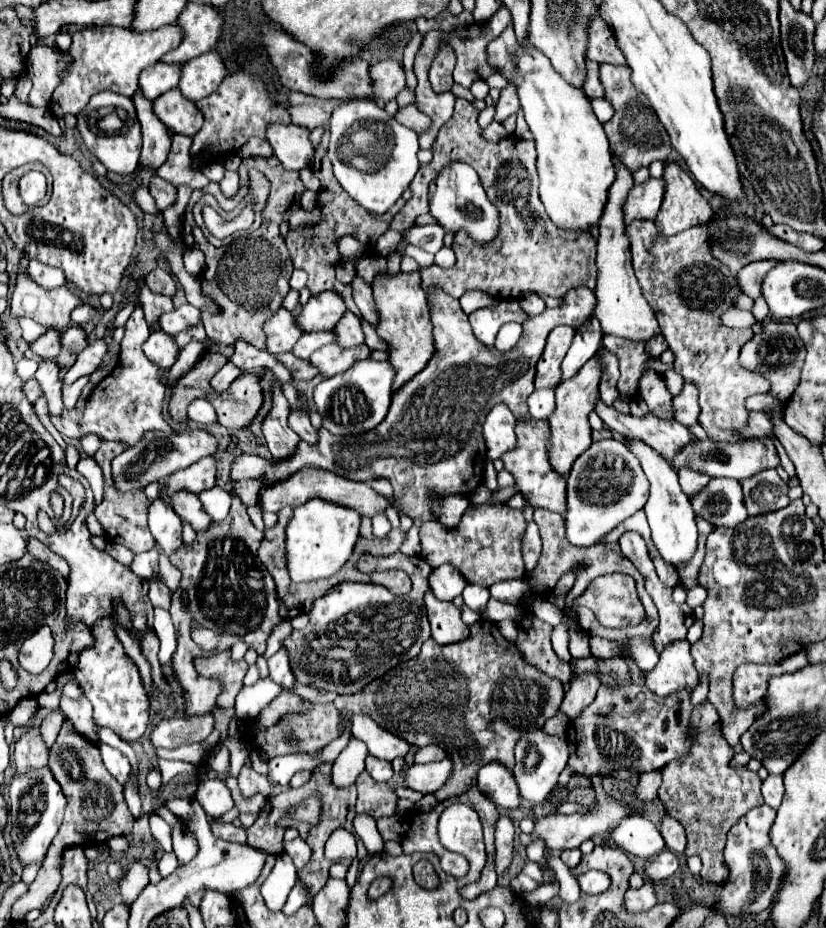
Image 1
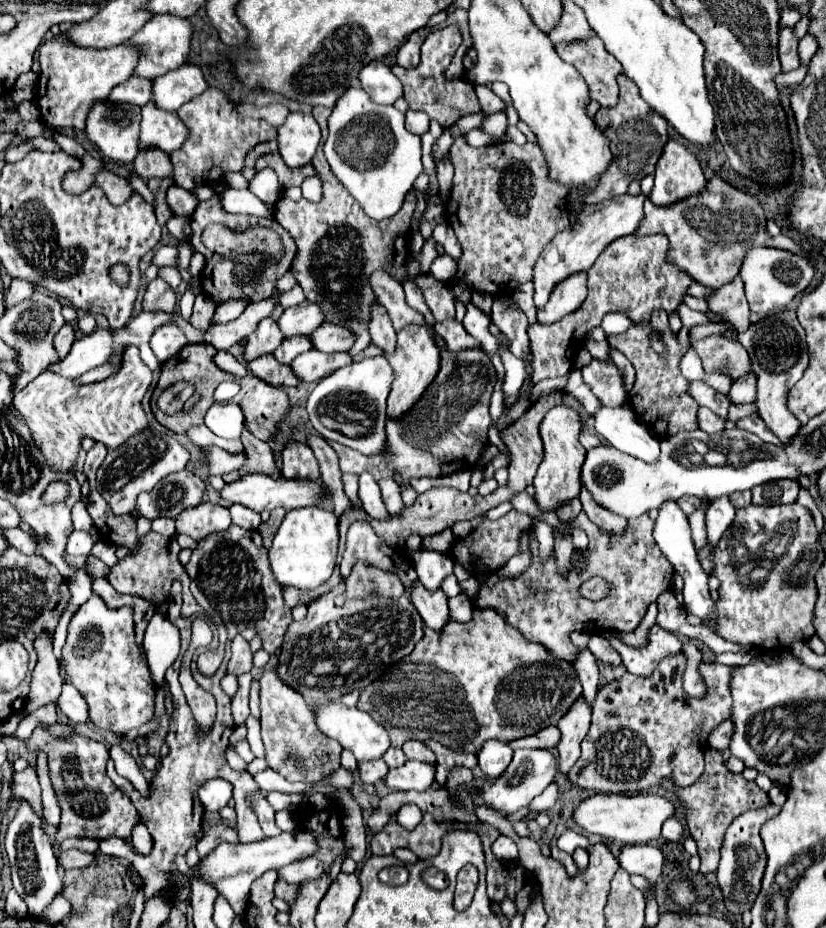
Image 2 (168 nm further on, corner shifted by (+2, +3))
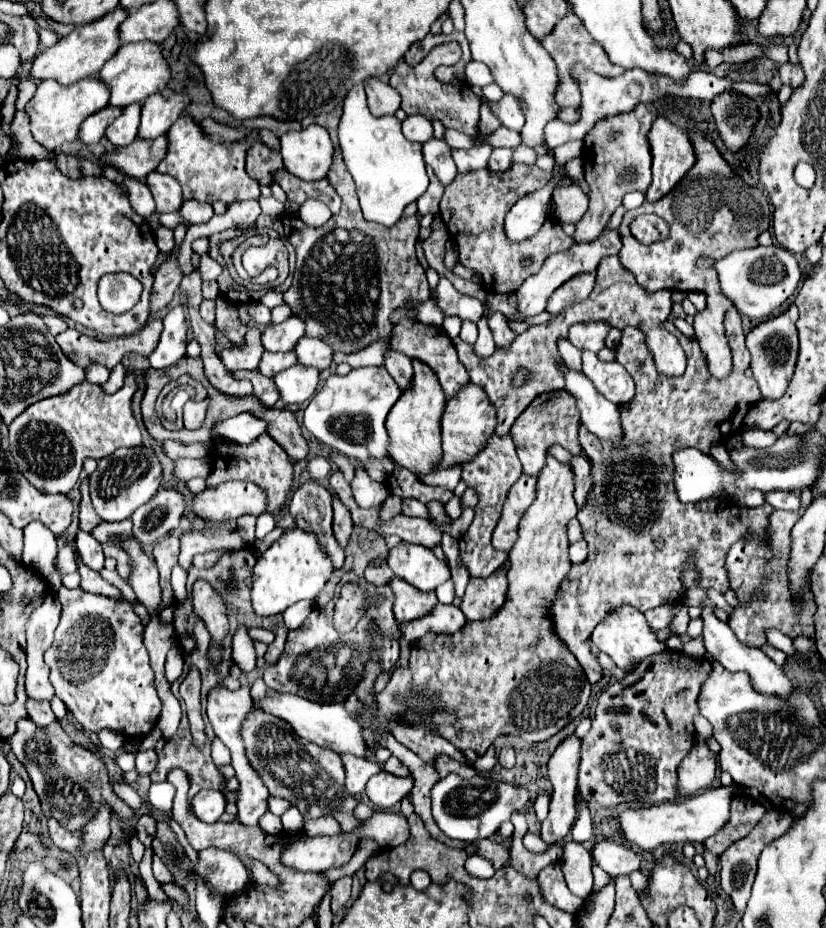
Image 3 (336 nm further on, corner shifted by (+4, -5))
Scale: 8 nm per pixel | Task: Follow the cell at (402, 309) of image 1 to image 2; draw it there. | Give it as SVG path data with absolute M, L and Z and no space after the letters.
M430 324L422 328L402 328L396 332L396 336L398 336L398 342L396 342L394 352L384 354L394 370L394 382L392 382L390 396L388 396L390 418L400 418L402 412L406 412L406 408L410 408L410 404L414 404L414 400L418 400L418 396L426 390L426 384L434 380L440 368L440 350L434 340L434 334L430 332Z

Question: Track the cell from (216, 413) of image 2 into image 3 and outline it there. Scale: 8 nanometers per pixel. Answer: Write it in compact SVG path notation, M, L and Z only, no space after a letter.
M248 412L244 414L238 414L234 418L228 418L228 420L222 420L216 424L216 434L214 438L216 440L232 440L232 442L238 442L238 444L248 444L252 440L256 440L256 436L260 436L260 432L266 432L268 430L268 422L262 420L262 418L256 418Z

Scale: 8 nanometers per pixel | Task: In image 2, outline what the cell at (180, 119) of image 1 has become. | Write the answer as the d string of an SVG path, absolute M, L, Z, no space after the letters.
M154 102L142 106L142 124L140 124L140 150L142 148L162 148L164 152L178 150L188 138L188 126L180 120L176 112L158 108Z

